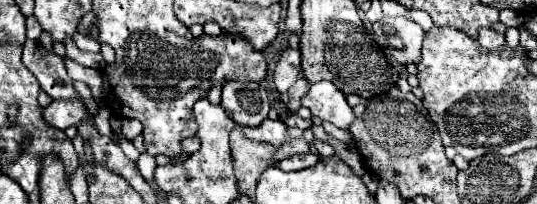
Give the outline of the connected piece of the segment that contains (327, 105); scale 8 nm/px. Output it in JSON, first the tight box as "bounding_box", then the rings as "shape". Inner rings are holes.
{"bounding_box":[301,81,355,131],"shape":[[[329,81],[311,85],[307,95],[301,99],[301,103],[303,103],[303,107],[307,107],[311,111],[313,117],[329,121],[345,131],[349,129],[349,125],[355,119],[355,113],[349,107],[345,95]]]}

